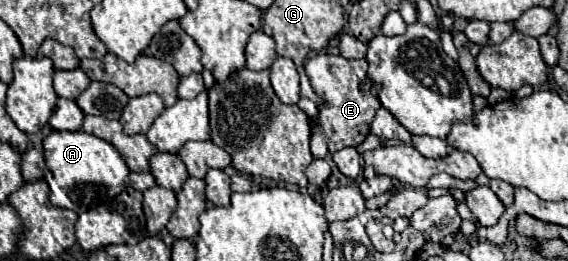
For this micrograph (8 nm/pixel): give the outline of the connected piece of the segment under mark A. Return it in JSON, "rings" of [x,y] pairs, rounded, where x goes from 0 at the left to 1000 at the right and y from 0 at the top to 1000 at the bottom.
{"rings":[[[90,502],[76,533],[83,648],[139,808],[167,801],[206,755],[227,709],[227,640],[202,563],[150,502]]]}

